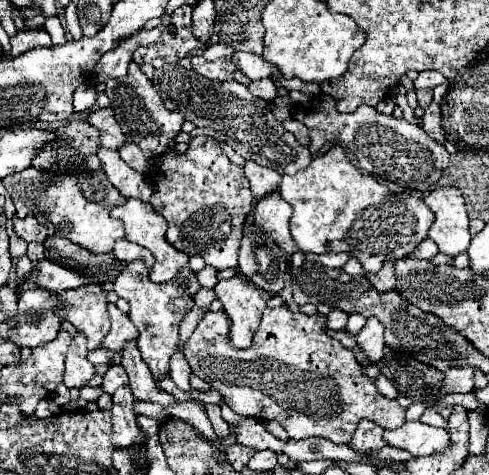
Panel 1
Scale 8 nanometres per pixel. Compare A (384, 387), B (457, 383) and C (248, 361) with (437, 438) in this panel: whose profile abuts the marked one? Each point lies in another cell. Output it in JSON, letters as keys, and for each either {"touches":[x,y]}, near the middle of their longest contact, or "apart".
{"A":"apart","B":"apart","C":{"touches":[394,427]}}

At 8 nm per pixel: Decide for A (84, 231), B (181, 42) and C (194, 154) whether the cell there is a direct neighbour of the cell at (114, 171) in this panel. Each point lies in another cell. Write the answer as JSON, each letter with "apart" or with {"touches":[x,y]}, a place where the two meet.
{"A":{"touches":[111,184]},"B":"apart","C":{"touches":[151,185]}}

